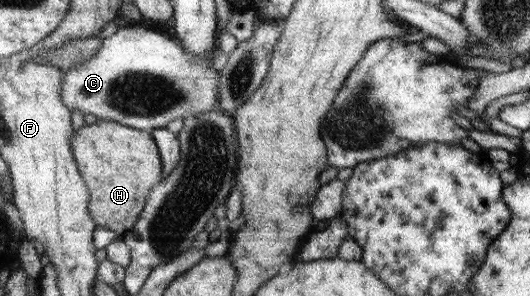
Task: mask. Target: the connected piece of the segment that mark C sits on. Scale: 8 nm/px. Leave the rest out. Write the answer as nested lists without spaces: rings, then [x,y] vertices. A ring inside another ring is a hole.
[[[141,24],[131,25],[127,28],[119,28],[112,36],[103,39],[101,46],[98,48],[93,58],[84,60],[81,64],[73,68],[66,68],[62,70],[63,78],[61,87],[61,98],[64,103],[69,107],[69,112],[79,110],[83,116],[87,114],[94,114],[97,120],[109,120],[109,122],[119,122],[123,126],[129,126],[143,132],[151,132],[169,126],[169,122],[177,120],[177,118],[195,117],[199,114],[209,112],[218,108],[220,104],[220,72],[213,67],[210,63],[198,63],[192,54],[189,54],[179,40],[166,36],[153,29],[142,27]]]

